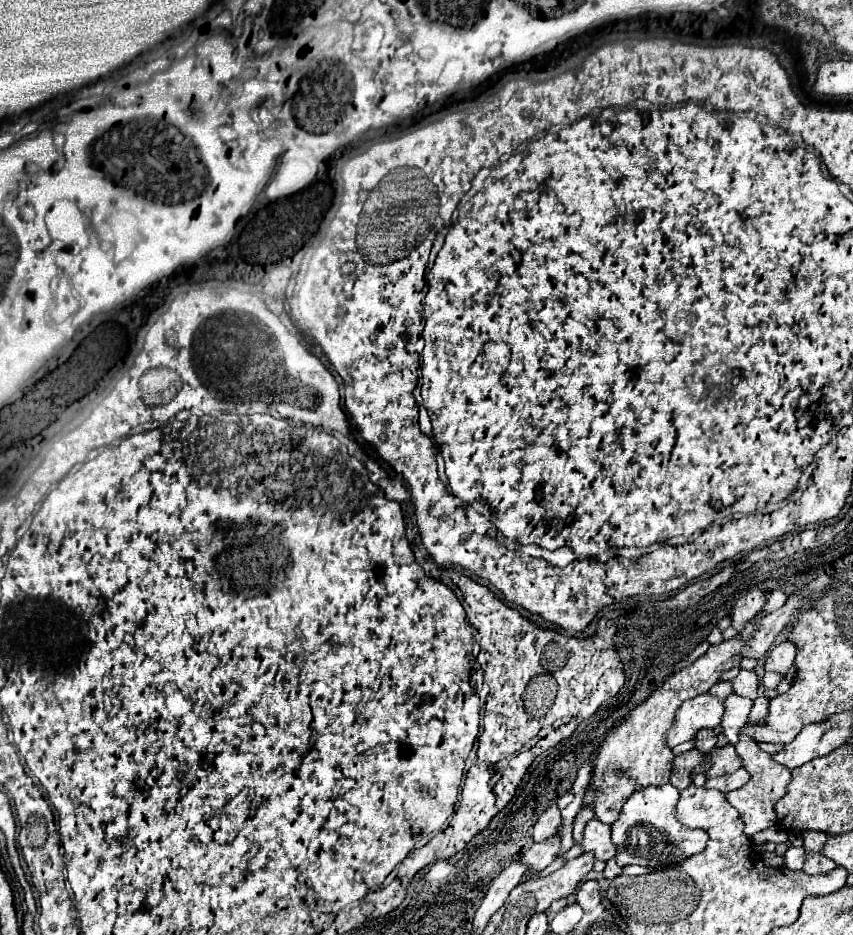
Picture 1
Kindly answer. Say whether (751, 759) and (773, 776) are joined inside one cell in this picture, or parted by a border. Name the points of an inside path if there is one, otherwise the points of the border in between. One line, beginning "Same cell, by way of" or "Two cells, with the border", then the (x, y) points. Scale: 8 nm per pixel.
Same cell, by way of (766, 769)

